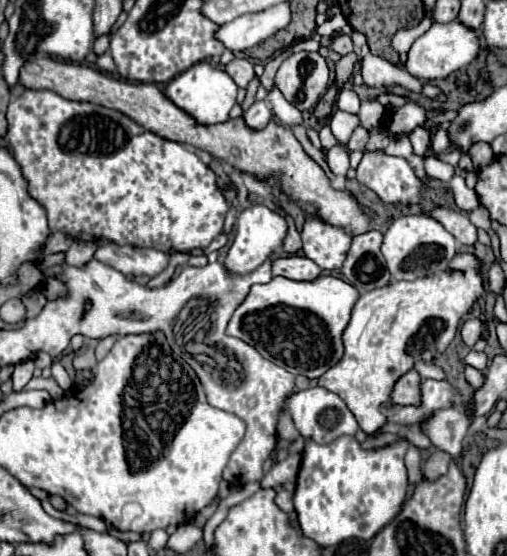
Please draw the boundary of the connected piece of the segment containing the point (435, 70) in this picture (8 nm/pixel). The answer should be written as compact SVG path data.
M453 20L447 24L433 22L433 26L415 40L409 50L409 58L405 62L407 70L417 78L445 78L455 70L467 68L469 62L479 54L479 30L465 26L461 20Z

